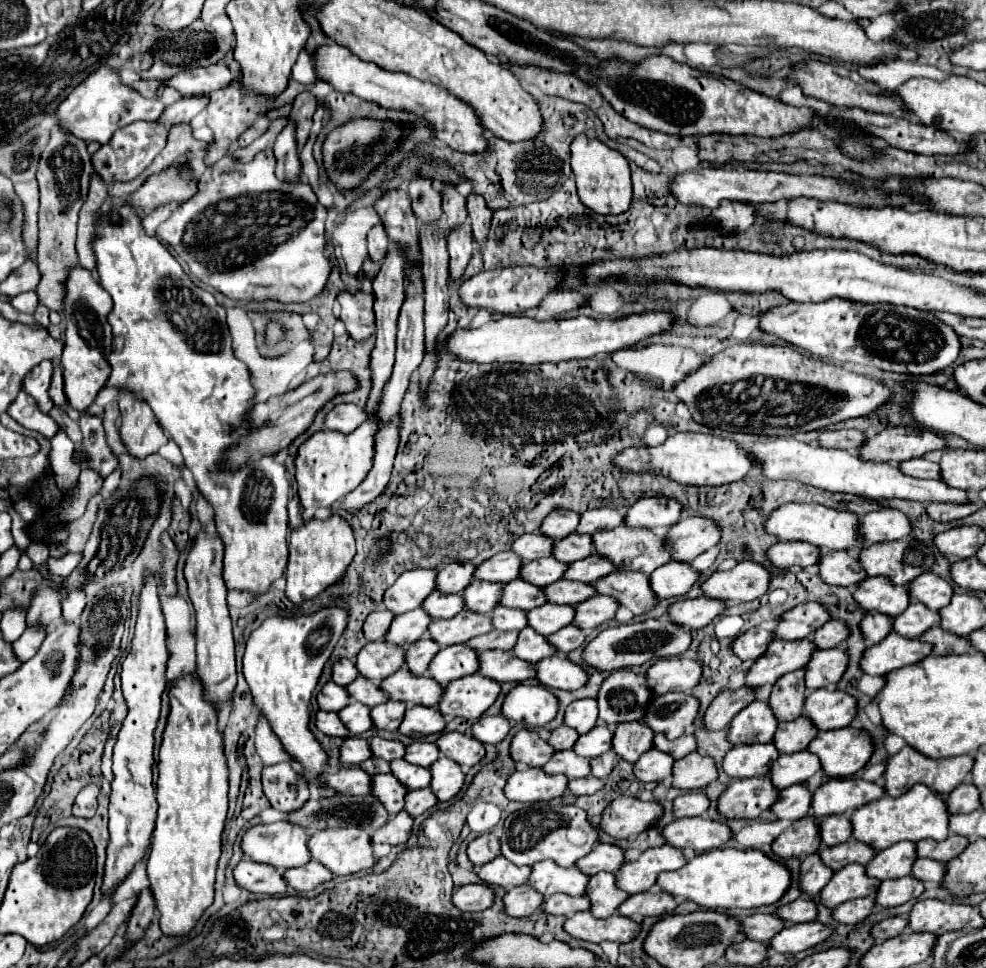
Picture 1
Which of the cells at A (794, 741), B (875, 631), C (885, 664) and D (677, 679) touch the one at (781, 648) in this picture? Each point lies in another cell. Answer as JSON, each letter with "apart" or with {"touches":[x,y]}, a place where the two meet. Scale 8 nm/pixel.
{"A":"apart","B":"apart","C":"apart","D":"apart"}

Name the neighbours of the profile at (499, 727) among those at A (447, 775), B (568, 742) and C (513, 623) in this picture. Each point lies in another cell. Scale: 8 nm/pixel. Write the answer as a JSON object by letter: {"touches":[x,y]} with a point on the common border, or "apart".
{"A":"apart","B":"apart","C":"apart"}

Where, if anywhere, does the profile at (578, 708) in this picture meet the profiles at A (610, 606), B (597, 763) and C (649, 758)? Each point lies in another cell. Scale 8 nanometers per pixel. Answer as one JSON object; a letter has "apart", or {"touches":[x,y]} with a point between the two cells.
{"A":"apart","B":"apart","C":"apart"}

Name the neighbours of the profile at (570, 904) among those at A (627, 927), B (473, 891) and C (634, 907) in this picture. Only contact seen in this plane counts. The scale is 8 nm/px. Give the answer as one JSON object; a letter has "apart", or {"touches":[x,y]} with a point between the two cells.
{"A":{"touches":[576,912]},"B":"apart","C":"apart"}

